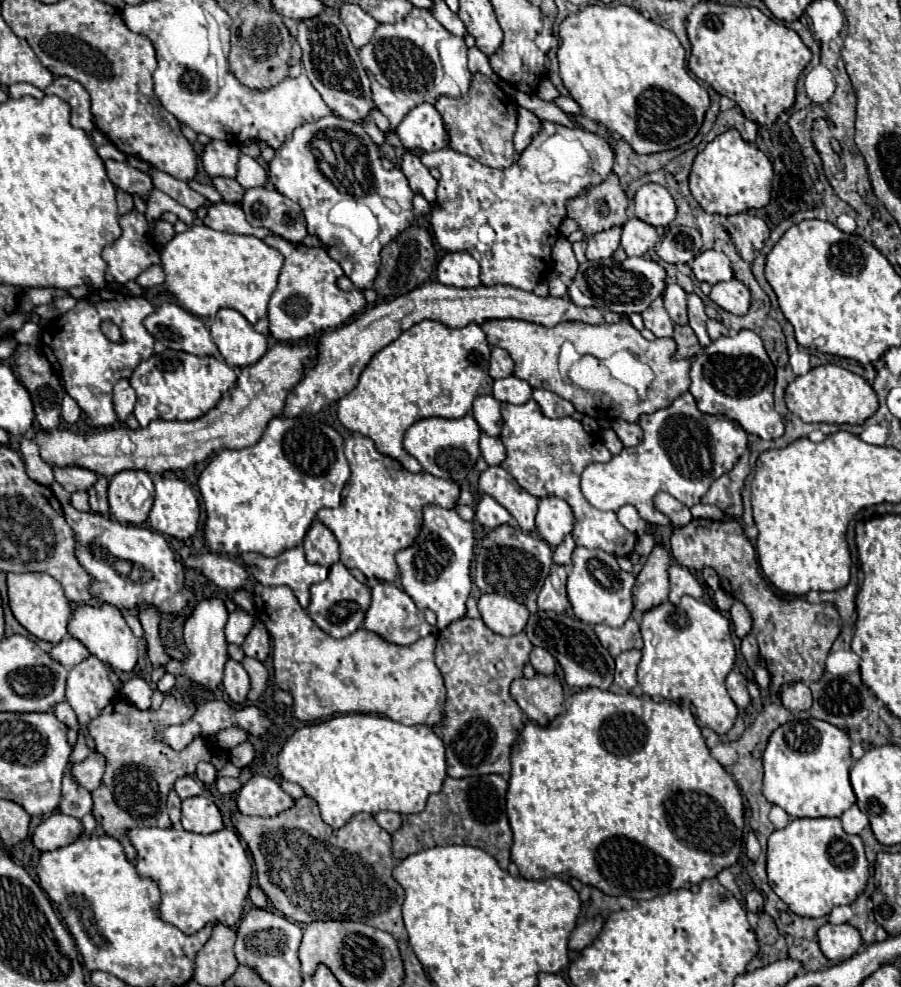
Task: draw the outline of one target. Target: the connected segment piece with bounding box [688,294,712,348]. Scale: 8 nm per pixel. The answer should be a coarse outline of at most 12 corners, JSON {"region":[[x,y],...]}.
{"region":[[688,294],[688,324],[706,348],[712,342],[706,332],[704,302]]}

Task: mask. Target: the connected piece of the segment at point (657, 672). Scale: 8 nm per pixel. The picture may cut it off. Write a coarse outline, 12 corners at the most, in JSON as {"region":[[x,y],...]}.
{"region":[[682,596],[644,612],[638,684],[726,734],[730,622]]}

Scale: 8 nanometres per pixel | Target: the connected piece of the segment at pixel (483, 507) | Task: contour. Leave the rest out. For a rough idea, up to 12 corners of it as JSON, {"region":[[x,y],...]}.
{"region":[[490,496],[476,504],[476,520],[486,530],[512,516]]}

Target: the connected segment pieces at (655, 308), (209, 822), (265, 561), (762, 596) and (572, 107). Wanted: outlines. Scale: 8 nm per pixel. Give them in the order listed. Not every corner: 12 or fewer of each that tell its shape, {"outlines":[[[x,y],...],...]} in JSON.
{"outlines":[[[662,296],[642,312],[644,326],[658,338],[672,336],[674,322]],[[210,798],[182,800],[188,832],[222,830],[222,816]],[[302,546],[274,558],[240,558],[264,586],[288,586],[308,608],[310,586],[326,580],[326,566],[310,564]],[[692,520],[672,556],[712,566],[752,616],[774,686],[814,682],[840,634],[832,604],[780,600],[738,520]],[[572,96],[554,100],[566,114],[580,114],[580,106]]]}

